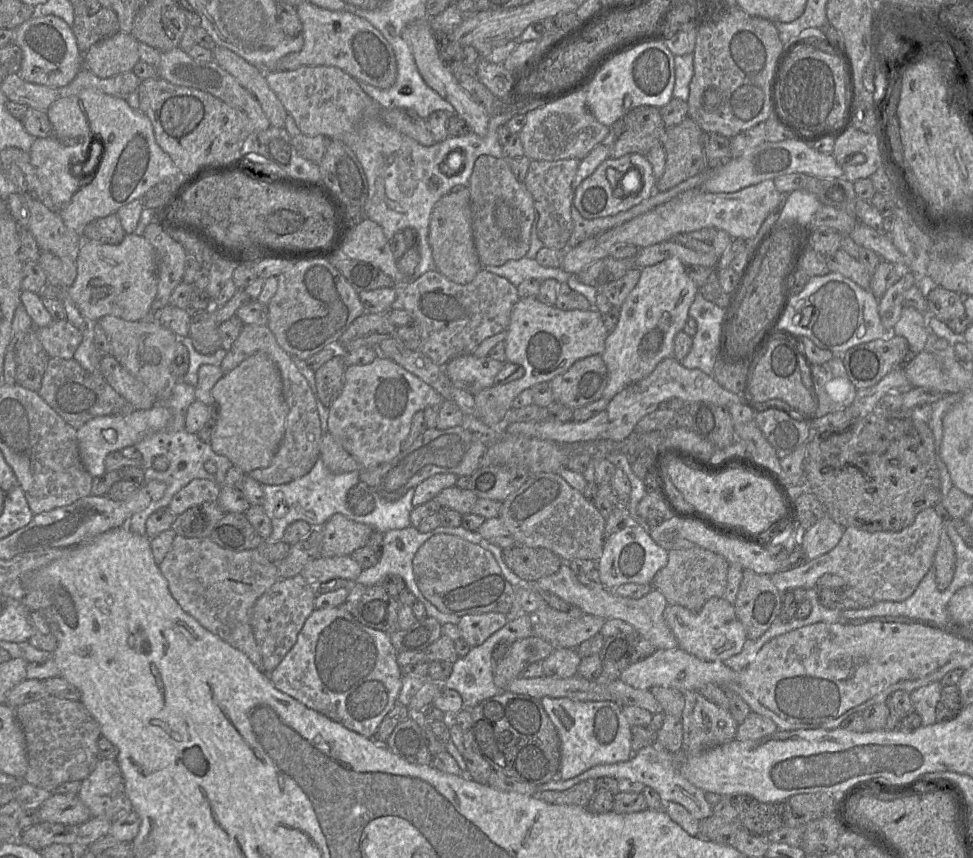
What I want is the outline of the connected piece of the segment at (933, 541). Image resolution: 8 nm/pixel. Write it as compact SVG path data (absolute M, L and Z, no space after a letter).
M929 507L900 531L868 532L856 527L844 528L839 543L828 553L807 560L798 567L782 569L770 576L778 591L796 588L814 589L825 574L843 578L846 584L875 602L903 601L910 597L933 566L935 553L944 527L944 520L934 507Z

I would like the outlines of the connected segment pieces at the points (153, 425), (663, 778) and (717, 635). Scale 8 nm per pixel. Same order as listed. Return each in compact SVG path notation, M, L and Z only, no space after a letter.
M156 403L148 410L135 410L128 415L107 415L95 417L77 429L78 449L85 469L93 478L106 472L105 458L114 451L135 445L145 436L158 432L168 426L171 412Z
M653 745L633 753L627 761L596 765L570 779L562 780L555 778L547 783L536 785L536 792L563 791L587 779L598 779L606 776L616 778L617 780L628 779L633 782L640 782L654 789L665 804L675 802L682 805L697 820L711 817L713 815L713 806L706 801L704 796L705 792L691 784L681 775L673 754L674 753L670 753L657 745Z
M723 597L709 599L698 612L680 605L669 605L664 620L677 640L678 647L704 661L725 661L739 654L747 640L745 630L736 616L734 605Z

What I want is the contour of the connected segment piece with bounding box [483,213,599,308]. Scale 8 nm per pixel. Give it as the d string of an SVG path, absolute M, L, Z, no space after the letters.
M538 214L534 218L530 235L530 249L526 256L519 260L509 260L501 266L483 266L488 272L506 278L515 287L526 279L536 279L544 281L555 279L559 283L566 282L568 286L580 294L584 295L591 307L594 308L598 289L581 283L576 276L564 271L561 267L543 267L536 261L538 251L544 247L537 235Z

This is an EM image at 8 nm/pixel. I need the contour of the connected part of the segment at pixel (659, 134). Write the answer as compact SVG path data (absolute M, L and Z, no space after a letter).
M633 108L610 127L616 135L610 158L620 158L629 153L646 155L653 147L662 145L666 129L660 108Z

